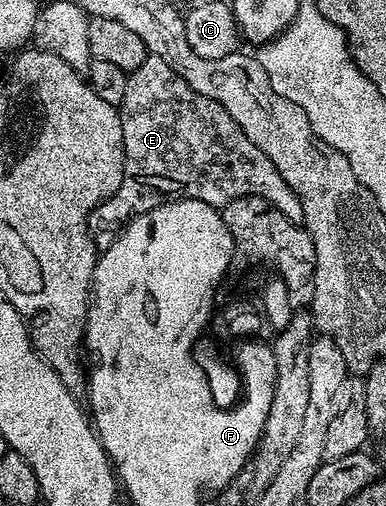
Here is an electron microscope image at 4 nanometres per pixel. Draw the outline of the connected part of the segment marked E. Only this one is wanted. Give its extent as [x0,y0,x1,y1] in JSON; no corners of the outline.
[89,55,304,250]

